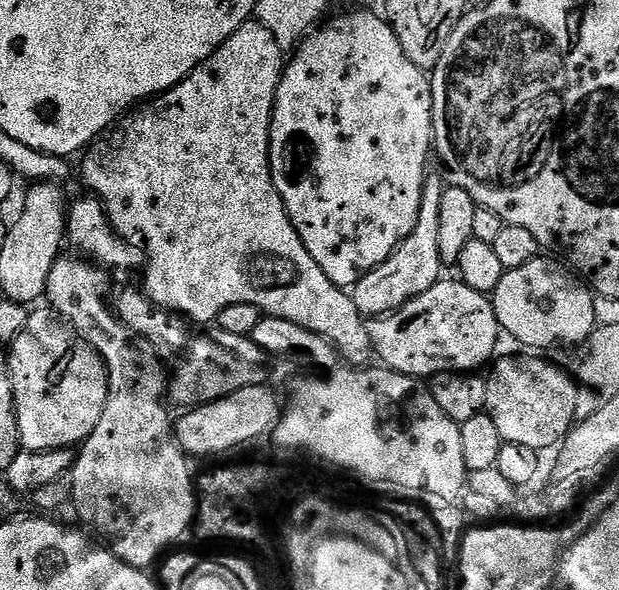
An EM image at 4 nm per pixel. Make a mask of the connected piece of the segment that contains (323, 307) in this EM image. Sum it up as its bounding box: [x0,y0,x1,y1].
[81,21,375,367]

